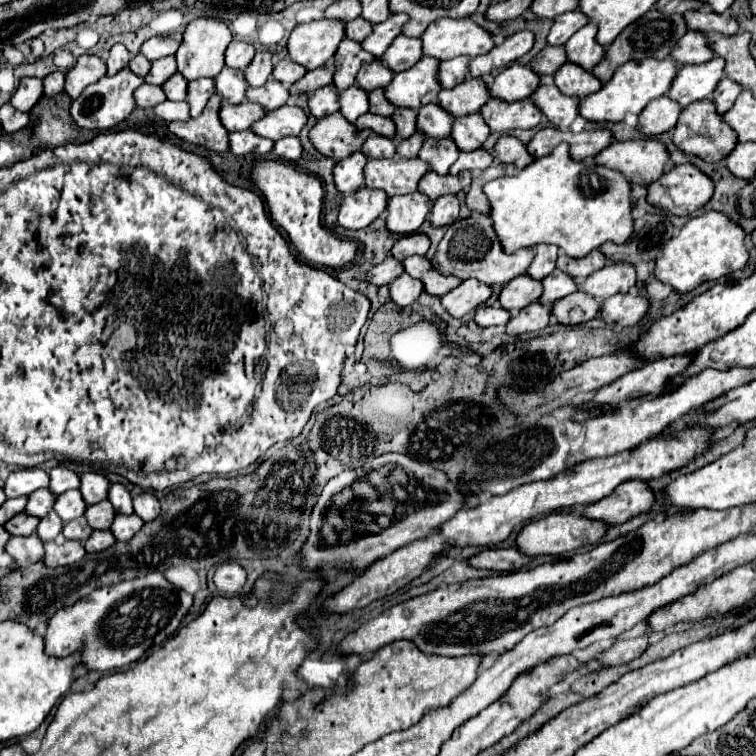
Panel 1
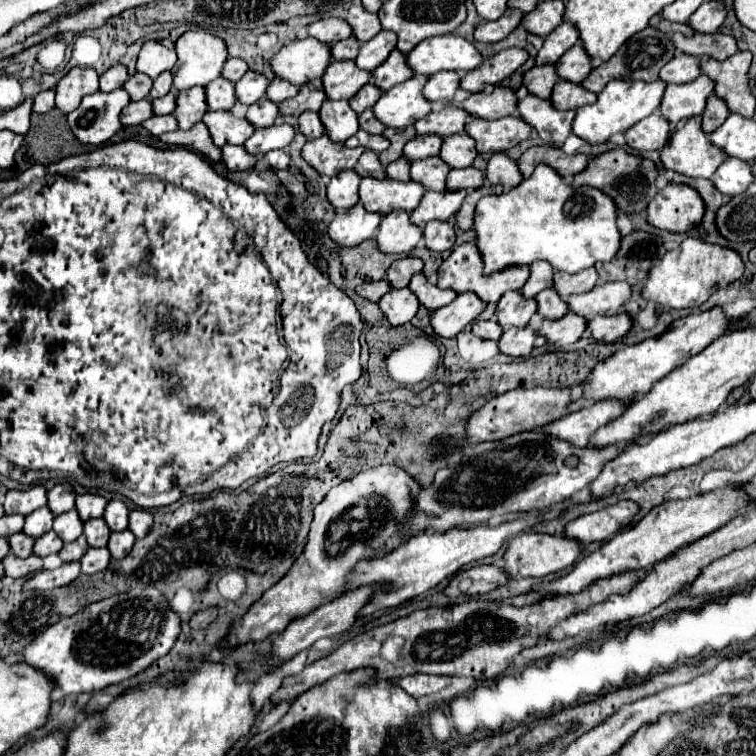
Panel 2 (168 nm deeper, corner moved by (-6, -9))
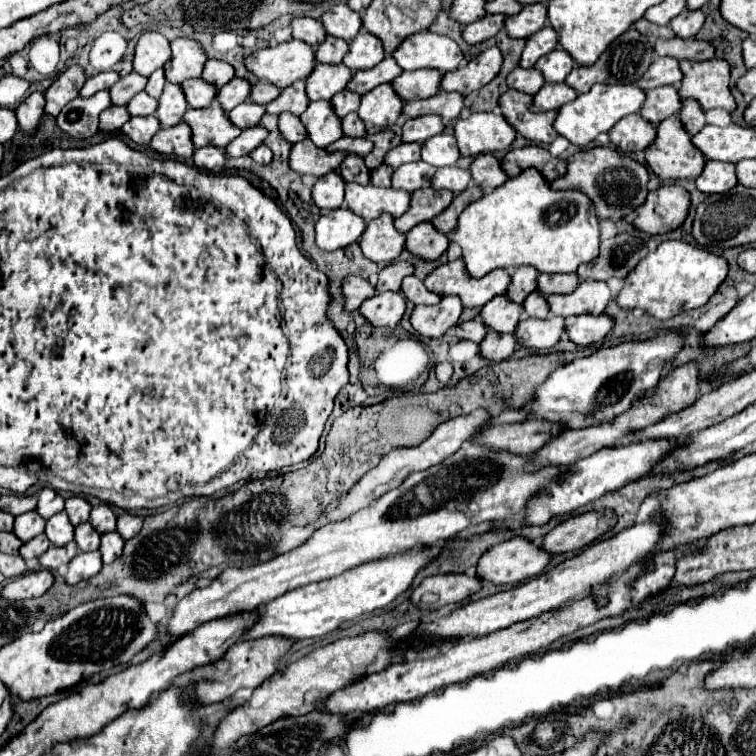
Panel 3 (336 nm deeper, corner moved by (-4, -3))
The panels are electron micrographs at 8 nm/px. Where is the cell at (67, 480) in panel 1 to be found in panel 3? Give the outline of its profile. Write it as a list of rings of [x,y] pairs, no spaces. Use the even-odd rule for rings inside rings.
[[[46,487],[40,491],[38,495],[38,505],[36,505],[36,511],[44,517],[44,519],[50,519],[52,515],[60,513],[64,509],[64,499],[58,491]]]

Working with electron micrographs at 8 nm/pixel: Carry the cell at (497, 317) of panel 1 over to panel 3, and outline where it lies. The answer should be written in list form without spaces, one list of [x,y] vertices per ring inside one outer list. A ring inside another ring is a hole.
[[[472,319],[472,321],[464,321],[460,325],[454,327],[454,335],[458,339],[468,339],[468,341],[474,341],[474,343],[480,343],[484,339],[484,323],[480,319]]]

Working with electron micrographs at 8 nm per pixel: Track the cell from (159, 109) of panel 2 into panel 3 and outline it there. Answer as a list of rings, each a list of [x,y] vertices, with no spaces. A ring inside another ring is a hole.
[[[142,91],[140,95],[136,95],[136,97],[132,97],[128,101],[126,109],[128,109],[130,115],[154,115],[154,111],[156,111],[156,99],[148,97],[148,93]]]

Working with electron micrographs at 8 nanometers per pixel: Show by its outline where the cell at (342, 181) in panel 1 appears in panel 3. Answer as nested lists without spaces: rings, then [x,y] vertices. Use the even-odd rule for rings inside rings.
[[[332,171],[320,177],[312,187],[312,201],[320,209],[338,209],[344,203],[344,179]]]

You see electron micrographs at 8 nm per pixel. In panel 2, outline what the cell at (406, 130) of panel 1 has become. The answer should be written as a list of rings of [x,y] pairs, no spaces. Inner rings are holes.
[[[410,125],[410,127],[404,127],[404,129],[392,129],[392,127],[388,127],[382,135],[390,139],[390,147],[388,147],[386,151],[380,153],[382,163],[388,165],[388,163],[396,161],[398,157],[402,157],[402,153],[404,153],[404,145],[406,145],[410,139],[416,137],[416,129],[414,129],[412,125]]]

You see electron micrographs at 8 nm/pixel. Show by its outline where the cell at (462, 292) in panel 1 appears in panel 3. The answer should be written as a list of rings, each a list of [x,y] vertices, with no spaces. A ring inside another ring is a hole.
[[[442,297],[438,305],[416,305],[410,323],[414,331],[422,337],[436,339],[446,335],[456,323],[462,313],[462,305],[458,297]]]

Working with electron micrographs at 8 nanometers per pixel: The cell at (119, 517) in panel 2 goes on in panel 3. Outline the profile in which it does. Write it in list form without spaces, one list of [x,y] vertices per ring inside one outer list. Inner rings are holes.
[[[100,503],[90,511],[90,523],[98,533],[108,533],[116,529],[116,515],[112,513],[110,505]]]

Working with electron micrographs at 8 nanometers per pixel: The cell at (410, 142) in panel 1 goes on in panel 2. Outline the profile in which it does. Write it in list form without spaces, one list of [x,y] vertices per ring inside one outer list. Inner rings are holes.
[[[400,157],[400,159],[396,159],[394,163],[390,163],[390,165],[386,167],[386,173],[388,173],[388,177],[392,177],[392,179],[406,181],[406,179],[410,179],[410,161],[408,161],[406,157]]]

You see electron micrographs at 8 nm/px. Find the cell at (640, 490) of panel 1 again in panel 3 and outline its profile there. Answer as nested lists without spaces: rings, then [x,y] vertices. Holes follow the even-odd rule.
[[[608,509],[582,513],[582,515],[566,519],[564,523],[558,523],[544,537],[542,547],[550,555],[578,551],[578,549],[594,543],[604,533],[608,533],[614,525],[616,525],[616,515],[608,513]]]

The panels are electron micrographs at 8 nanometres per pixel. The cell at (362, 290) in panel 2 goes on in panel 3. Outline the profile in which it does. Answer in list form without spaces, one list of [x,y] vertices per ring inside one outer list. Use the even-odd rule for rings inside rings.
[[[348,275],[342,281],[342,295],[344,295],[344,309],[348,313],[354,313],[362,301],[370,299],[376,293],[376,289],[358,275]]]

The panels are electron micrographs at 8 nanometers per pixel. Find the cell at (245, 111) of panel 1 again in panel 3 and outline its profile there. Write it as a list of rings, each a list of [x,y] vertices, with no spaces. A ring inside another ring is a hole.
[[[216,103],[204,109],[188,109],[182,121],[190,127],[192,143],[196,147],[214,145],[224,149],[228,141],[232,141],[242,133],[228,121],[226,113]]]

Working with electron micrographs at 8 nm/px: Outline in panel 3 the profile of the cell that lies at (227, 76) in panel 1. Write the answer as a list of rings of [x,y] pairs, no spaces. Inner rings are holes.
[[[188,79],[182,85],[182,91],[186,95],[186,101],[192,109],[200,109],[200,107],[208,107],[212,105],[212,101],[216,99],[216,87],[208,85],[206,81],[200,79]]]

